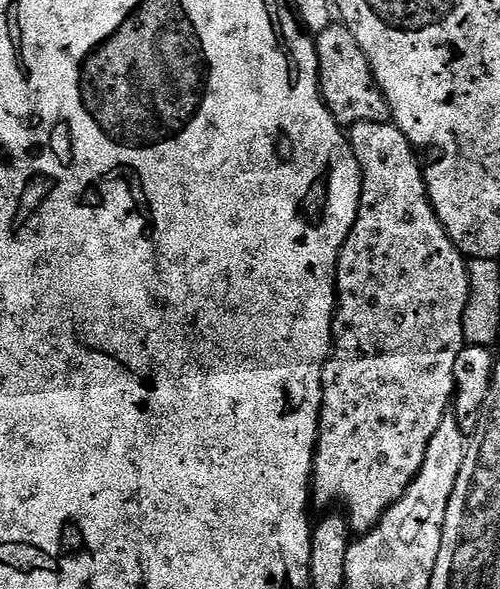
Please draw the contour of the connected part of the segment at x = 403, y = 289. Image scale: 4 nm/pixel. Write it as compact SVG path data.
M358 122L351 125L347 133L352 144L354 158L358 158L360 167L360 201L358 214L354 218L354 226L340 247L340 257L336 263L336 311L332 314L333 349L324 364L322 374L322 404L320 406L320 429L316 439L316 453L312 463L312 487L310 500L320 510L328 510L333 506L342 506L346 513L351 531L363 534L370 531L384 517L386 510L402 498L402 494L414 482L418 470L422 470L422 462L426 460L426 446L430 446L430 438L434 438L438 426L449 415L450 401L455 393L454 358L464 349L464 311L468 301L468 264L466 258L454 246L454 242L446 234L442 222L432 209L428 192L424 188L424 170L421 157L415 148L398 130L395 124L389 122Z

